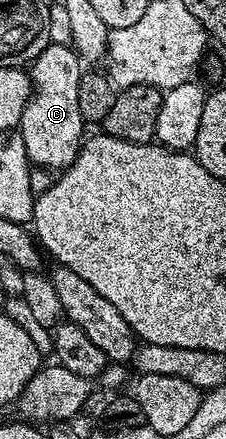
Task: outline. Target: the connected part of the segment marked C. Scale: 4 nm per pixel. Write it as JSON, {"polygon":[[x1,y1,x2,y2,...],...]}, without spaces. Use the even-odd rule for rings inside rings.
{"polygon":[[51,43,32,61,31,96,19,126,30,166,63,171,81,150,87,129,87,122,79,111,79,79,82,72,82,58,68,44]]}

